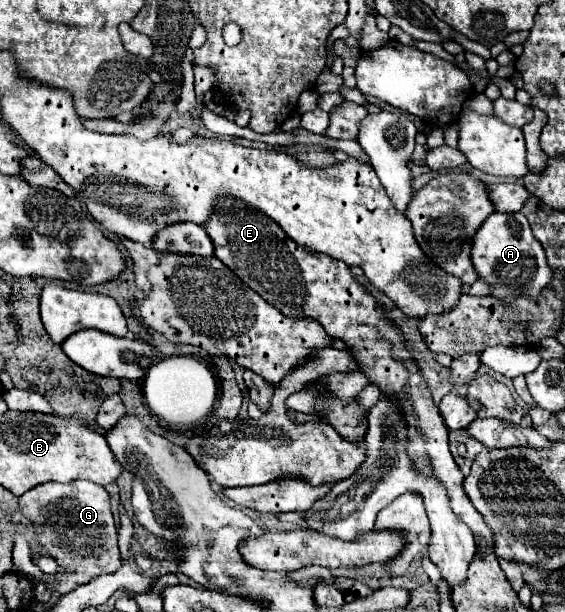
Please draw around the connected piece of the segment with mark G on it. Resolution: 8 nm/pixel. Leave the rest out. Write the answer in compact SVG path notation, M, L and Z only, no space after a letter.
M73 480L69 484L45 482L19 496L19 510L33 522L39 546L59 564L59 572L53 576L55 594L69 594L77 586L95 580L95 576L111 574L121 568L117 528L109 506L109 494L103 486L91 480Z

